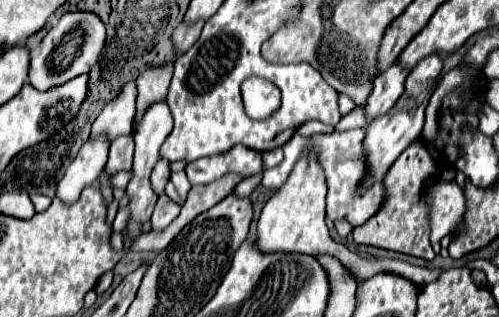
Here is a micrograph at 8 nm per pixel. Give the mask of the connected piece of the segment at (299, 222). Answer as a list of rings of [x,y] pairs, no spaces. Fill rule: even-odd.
[[[307,155],[299,159],[295,169],[291,171],[287,183],[265,203],[259,225],[257,225],[257,249],[261,253],[277,253],[277,251],[291,251],[291,253],[305,253],[305,255],[331,255],[337,257],[345,267],[351,269],[355,279],[367,279],[373,277],[379,271],[391,271],[399,273],[401,277],[407,277],[415,281],[417,285],[425,285],[435,281],[443,269],[427,269],[427,267],[415,267],[399,259],[363,259],[357,253],[349,251],[347,245],[337,243],[325,225],[325,195],[327,195],[327,185],[325,185],[325,175],[323,169],[317,165],[315,155]]]

